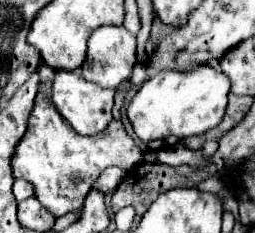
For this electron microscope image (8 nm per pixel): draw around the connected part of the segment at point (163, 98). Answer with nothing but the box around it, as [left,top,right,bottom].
[127,64,231,150]

